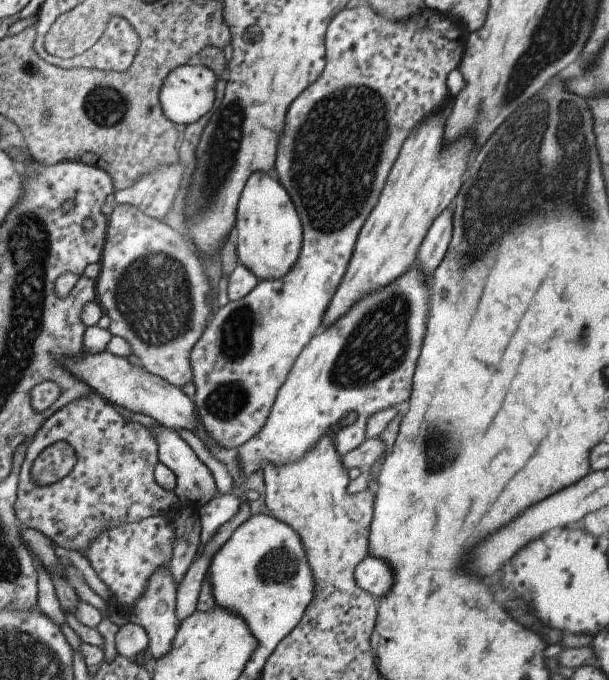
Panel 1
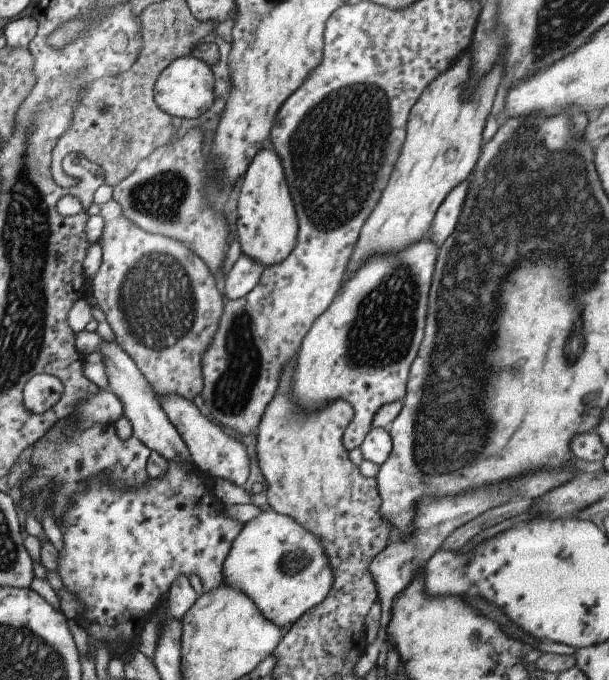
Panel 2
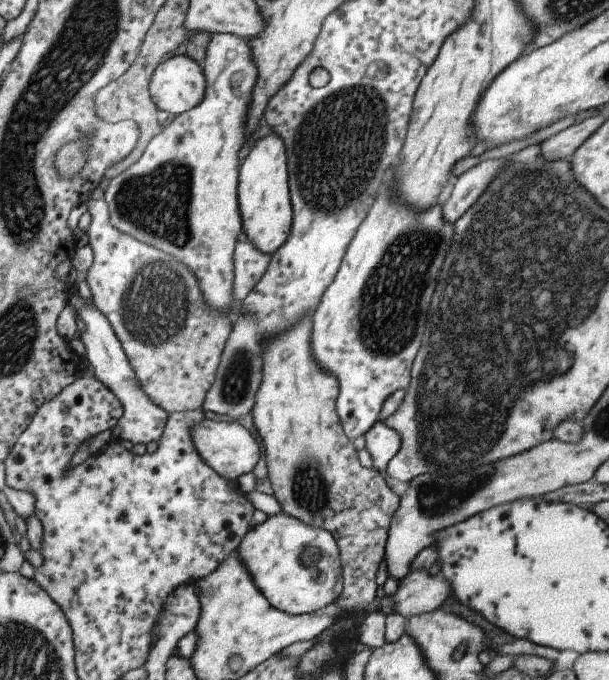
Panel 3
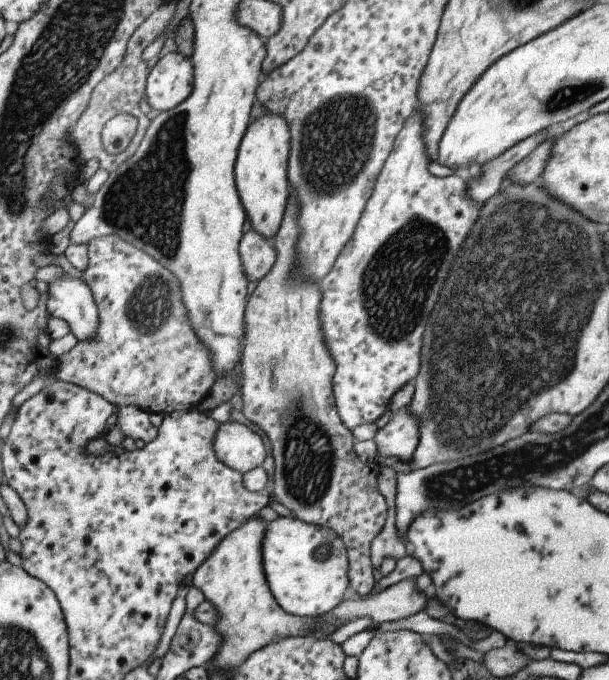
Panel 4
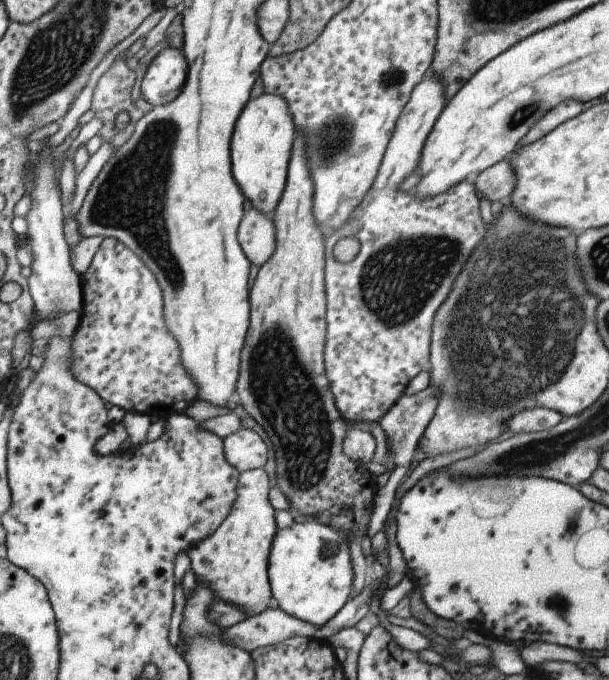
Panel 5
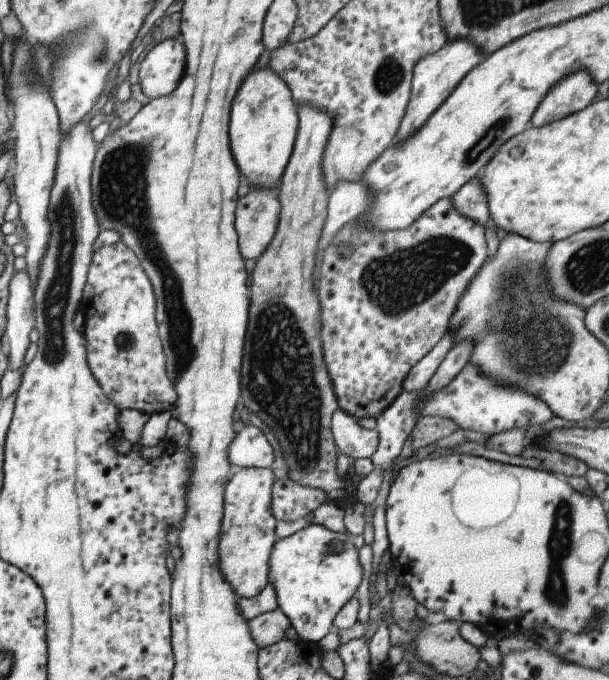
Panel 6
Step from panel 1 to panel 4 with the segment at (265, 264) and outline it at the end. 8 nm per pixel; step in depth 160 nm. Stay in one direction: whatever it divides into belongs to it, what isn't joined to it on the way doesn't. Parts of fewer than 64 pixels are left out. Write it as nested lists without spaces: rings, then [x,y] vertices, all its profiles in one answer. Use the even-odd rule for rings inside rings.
[[[266,112],[249,128],[245,142],[241,144],[241,158],[237,160],[237,186],[244,209],[248,213],[251,228],[265,238],[273,240],[284,224],[292,188],[288,175],[292,152],[292,131],[283,115]]]

